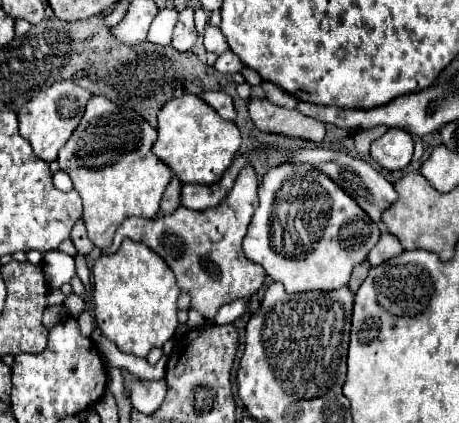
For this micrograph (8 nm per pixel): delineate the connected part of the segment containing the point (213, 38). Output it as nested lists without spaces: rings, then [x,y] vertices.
[[[206,26],[206,32],[204,32],[204,46],[206,46],[206,51],[214,52],[214,54],[224,54],[228,48],[228,42],[224,38],[224,34],[220,32],[220,28],[214,28],[214,26]]]

